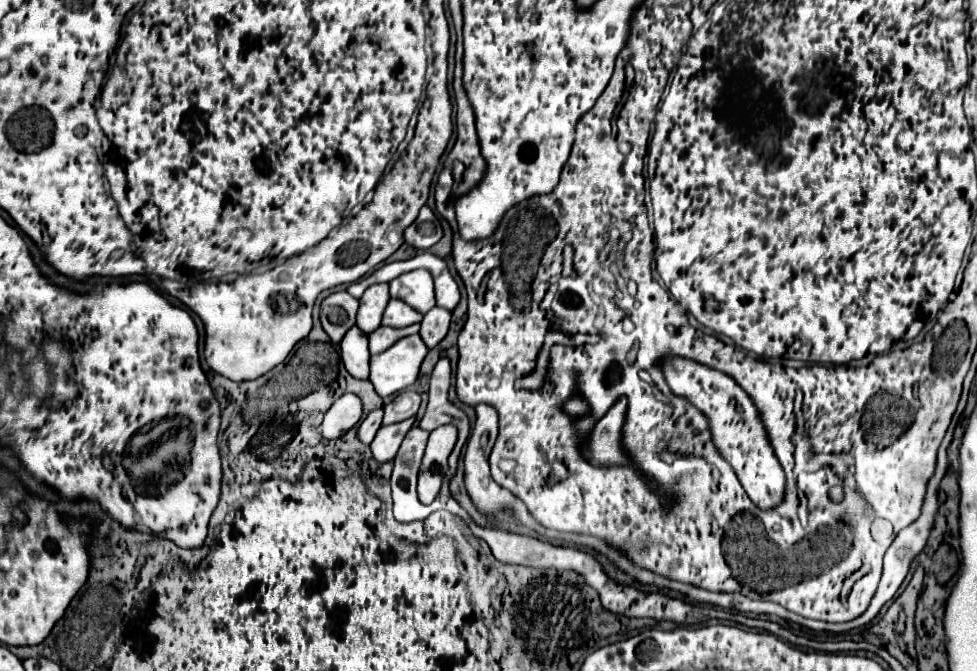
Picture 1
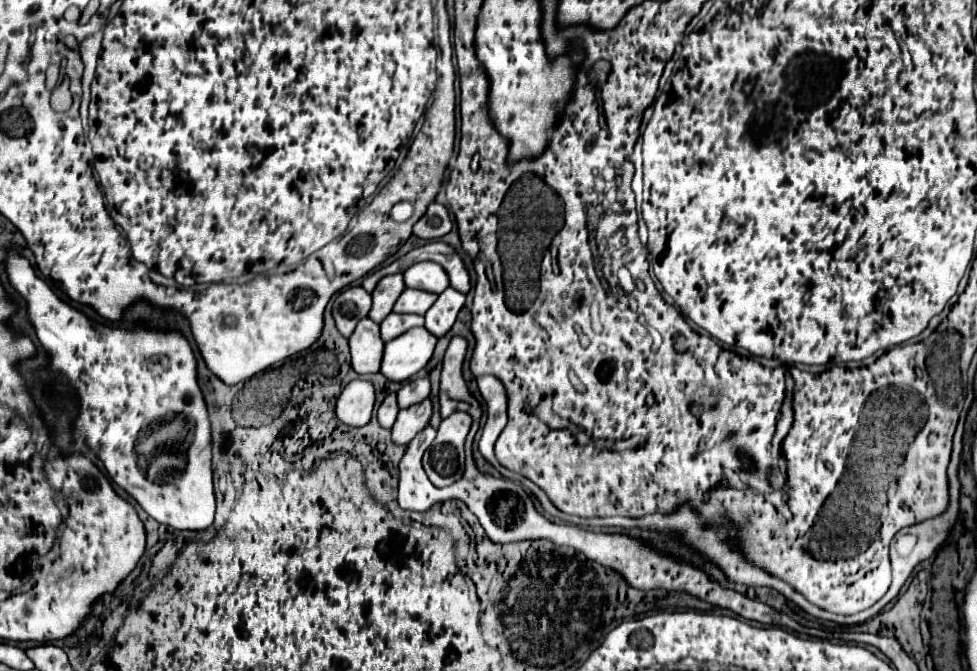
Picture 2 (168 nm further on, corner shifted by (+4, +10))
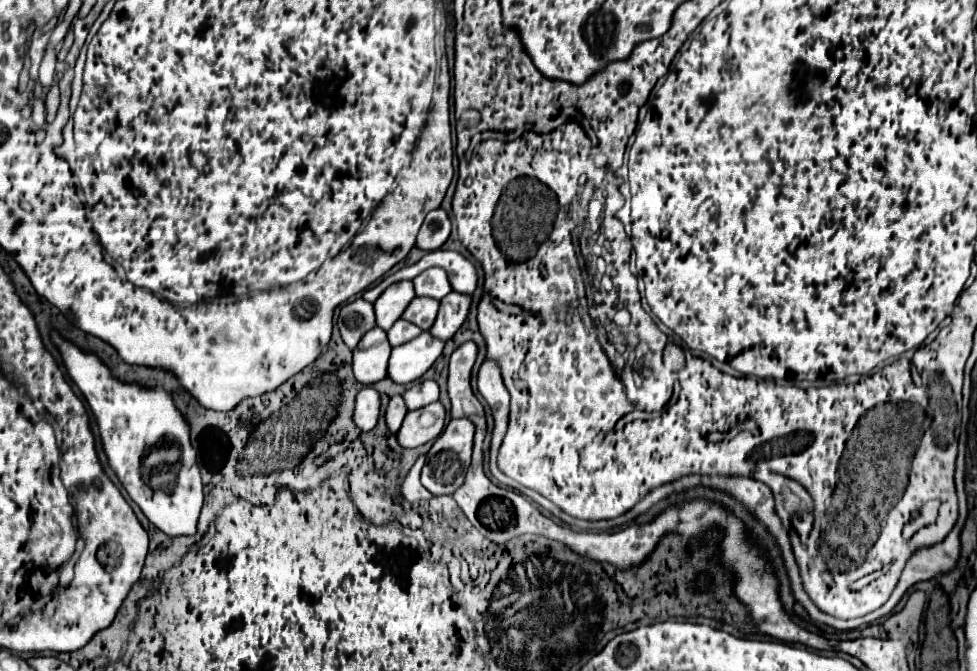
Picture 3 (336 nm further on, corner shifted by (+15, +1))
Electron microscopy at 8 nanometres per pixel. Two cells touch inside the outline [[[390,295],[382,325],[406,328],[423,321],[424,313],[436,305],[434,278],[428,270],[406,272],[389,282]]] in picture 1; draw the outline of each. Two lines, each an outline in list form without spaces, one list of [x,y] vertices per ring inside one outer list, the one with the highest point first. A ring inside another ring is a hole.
[[[428,270],[406,272],[389,282],[392,299],[403,300],[419,312],[426,313],[436,305],[434,278]]]
[[[389,299],[386,312],[383,313],[382,325],[391,328],[406,328],[423,321],[424,313],[415,310],[403,300]]]

